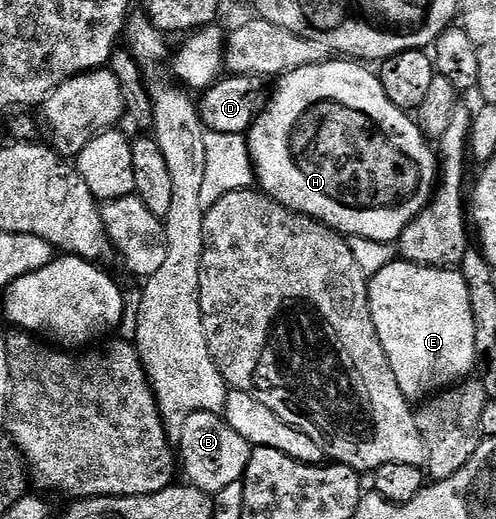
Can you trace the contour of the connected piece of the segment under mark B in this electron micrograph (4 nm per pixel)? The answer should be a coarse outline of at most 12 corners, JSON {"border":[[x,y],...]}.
{"border":[[221,415],[178,436],[187,483],[218,493],[243,479],[253,447]]}

